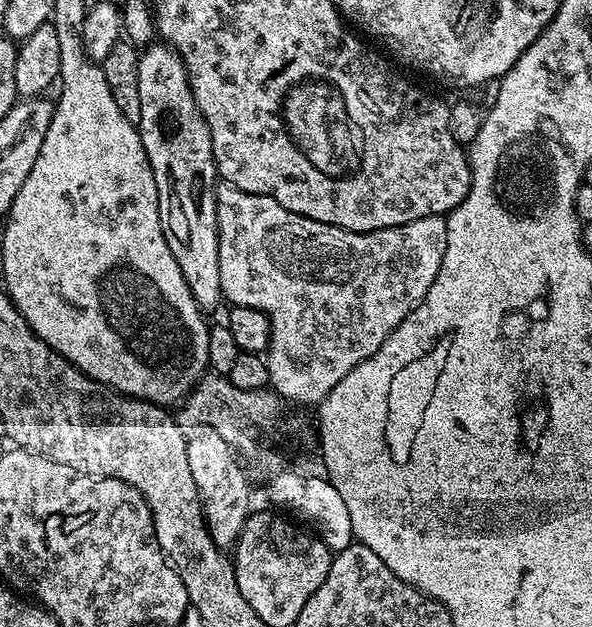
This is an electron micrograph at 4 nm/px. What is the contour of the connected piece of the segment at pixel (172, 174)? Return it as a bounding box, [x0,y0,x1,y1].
[138,43,222,312]

